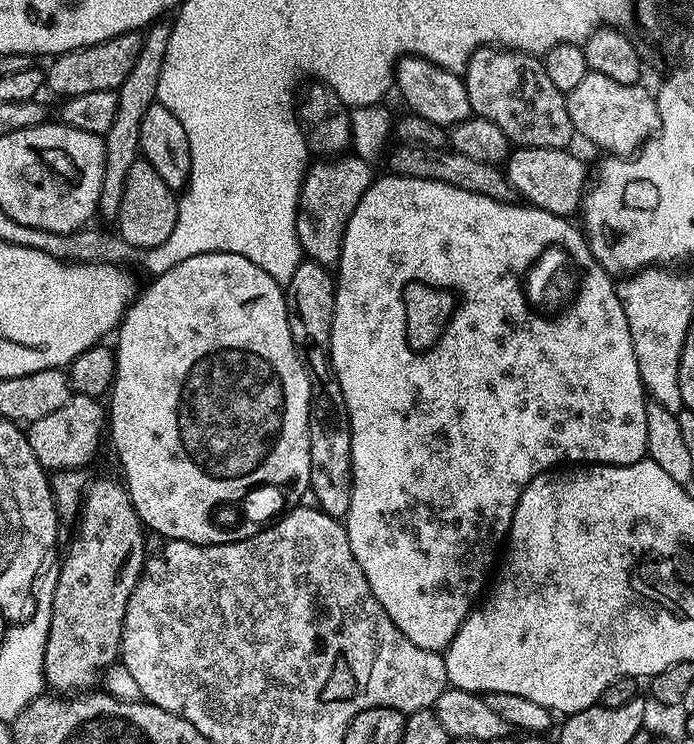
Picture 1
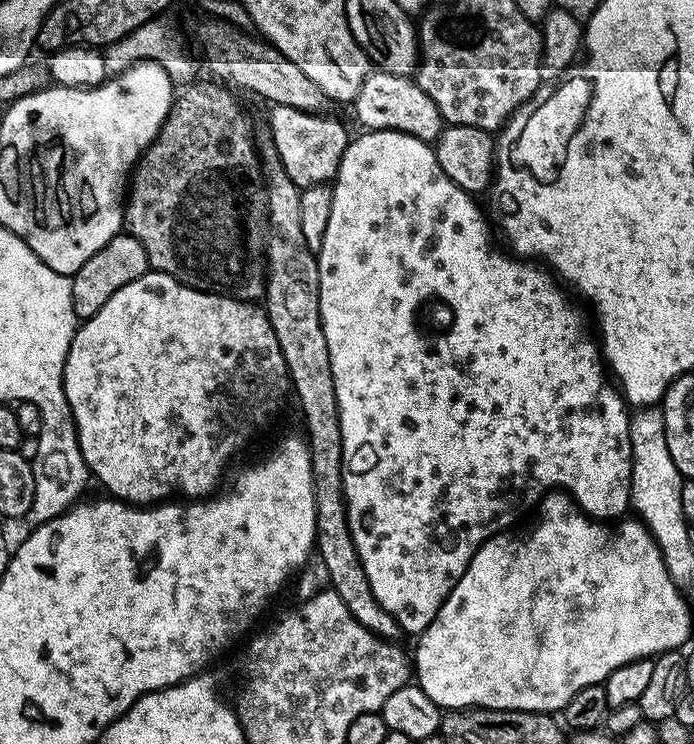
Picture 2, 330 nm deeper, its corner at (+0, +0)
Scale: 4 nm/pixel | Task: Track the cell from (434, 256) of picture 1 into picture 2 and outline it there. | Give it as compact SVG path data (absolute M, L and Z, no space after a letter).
M364 130L364 131L361 131L361 132L360 132L360 133L359 133L359 134L360 134L360 135L361 135L361 136L360 136L360 137L358 137L358 138L357 138L357 140L356 140L356 137L355 137L355 138L352 138L352 139L349 139L349 142L348 142L348 149L346 149L346 151L344 151L344 153L343 153L343 154L342 154L342 162L341 162L341 163L340 163L340 169L339 169L339 170L338 170L338 171L337 171L337 172L336 172L336 178L335 178L335 181L334 181L334 183L333 183L333 184L332 184L332 185L331 185L331 190L332 190L332 205L331 205L331 206L330 206L330 222L326 222L326 234L325 234L325 235L324 235L324 237L323 237L323 238L322 238L322 246L321 246L321 247L320 247L320 250L319 250L319 253L318 253L318 255L317 255L317 257L316 257L316 261L317 261L317 262L318 262L318 274L319 274L319 275L320 275L320 317L321 317L321 318L322 318L322 326L323 326L323 327L324 327L324 333L325 333L325 334L326 334L326 346L327 346L327 347L328 347L328 349L329 349L329 350L330 350L330 370L331 370L331 371L332 371L332 373L333 373L333 374L334 374L334 394L338 394L338 410L339 410L339 411L340 411L340 421L341 421L341 422L342 422L342 478L343 478L343 479L344 479L344 497L345 497L345 498L346 498L346 502L347 502L347 503L348 503L348 521L349 521L349 522L350 522L350 534L351 534L351 535L352 535L352 537L353 537L353 538L354 538L354 546L355 546L355 547L356 547L356 549L357 549L357 550L358 550L358 558L359 558L359 559L360 559L360 561L361 561L361 562L362 562L362 570L366 570L366 578L370 578L370 590L374 590L374 598L378 598L378 602L379 602L379 603L380 603L380 605L381 605L381 606L382 606L382 607L384 607L384 608L385 608L385 609L386 609L386 611L387 611L387 612L389 612L389 613L390 613L390 614L391 614L391 615L392 615L392 616L393 616L393 618L394 618L394 619L395 619L395 620L397 620L397 621L398 621L398 622L399 622L399 623L400 623L400 627L401 627L401 629L403 629L403 631L404 631L404 632L405 632L405 633L408 633L408 632L413 632L413 634L419 634L419 633L422 633L422 632L424 632L424 631L425 631L425 630L426 630L426 629L428 629L428 627L429 627L429 626L430 626L430 622L434 622L434 621L435 621L435 620L436 620L436 615L437 615L437 614L438 614L438 610L439 610L439 609L440 609L440 608L441 608L441 606L442 606L442 605L444 605L444 603L445 603L445 602L446 602L446 598L447 598L447 597L448 597L448 595L449 595L449 594L450 594L450 590L454 590L454 586L455 586L455 585L456 585L456 583L457 583L457 582L458 582L458 578L462 578L462 574L466 574L466 566L470 566L470 558L474 558L474 554L475 554L475 553L476 553L476 551L477 551L477 550L479 550L479 549L480 549L480 548L481 548L481 547L482 547L482 545L484 545L484 544L485 544L485 542L487 542L487 541L488 541L488 539L489 539L489 538L491 538L491 536L499 536L499 535L501 535L501 533L503 533L503 532L504 532L504 531L505 531L505 530L508 530L508 529L511 529L511 528L508 528L508 527L510 527L510 526L511 526L511 524L512 524L512 523L514 523L514 522L515 522L515 520L516 520L516 519L518 519L518 518L519 518L519 516L520 516L520 515L522 515L522 514L523 514L523 512L524 512L524 511L526 511L526 510L527 510L527 508L532 508L532 509L535 509L535 508L536 508L536 507L537 507L537 505L539 505L539 503L540 503L540 501L541 501L541 500L543 500L543 499L544 499L544 497L545 497L545 496L547 496L547 495L548 495L548 493L549 493L549 492L551 492L551 491L553 491L553 490L563 490L563 491L565 491L565 492L567 492L567 493L569 493L569 494L570 494L570 495L571 495L571 497L572 497L572 499L573 499L573 500L575 500L575 502L576 502L576 505L578 505L578 506L579 506L579 508L580 508L580 509L582 509L582 510L583 510L583 511L584 511L584 513L586 513L586 514L587 514L587 515L588 515L588 516L591 516L591 517L592 517L592 519L594 519L594 520L599 520L599 521L601 521L601 522L616 522L616 521L619 521L619 520L620 520L620 519L621 519L621 517L623 517L623 516L624 516L624 515L625 515L625 513L627 513L627 512L628 512L628 511L629 511L629 508L630 508L630 505L631 505L631 502L632 502L632 451L631 451L631 450L630 450L630 408L629 408L629 405L628 405L628 404L627 404L627 403L626 403L626 401L625 401L625 399L624 399L624 397L623 397L623 395L622 395L622 393L621 393L621 391L620 391L620 389L619 389L619 387L617 387L617 385L616 385L616 384L615 384L615 383L613 383L613 381L612 381L612 380L611 380L611 379L610 379L610 376L609 376L609 373L608 373L608 372L607 372L607 371L606 371L606 365L605 365L605 363L604 363L604 357L603 357L603 355L602 355L602 349L601 349L601 347L600 347L600 345L599 345L599 343L597 343L597 341L596 341L596 340L595 340L595 339L594 339L594 336L593 336L593 333L592 333L592 336L591 336L591 334L590 334L590 333L588 333L588 328L587 328L587 326L586 326L586 325L584 325L584 316L583 316L583 314L582 314L582 313L580 313L580 312L579 312L579 310L578 310L578 309L576 309L576 308L575 308L575 306L574 306L574 305L572 305L572 304L571 304L571 302L570 302L570 301L568 301L568 300L564 300L564 296L563 296L563 294L562 294L562 293L560 293L560 288L561 288L561 285L560 285L560 284L559 284L559 283L557 283L557 281L556 281L556 280L555 280L555 281L553 281L553 282L552 282L552 283L550 283L550 284L548 284L548 280L549 280L549 278L551 278L551 277L552 277L552 276L553 276L553 273L552 273L552 272L551 272L551 271L548 271L548 270L545 270L545 269L544 269L544 268L543 268L543 267L540 267L540 268L541 268L541 269L540 269L540 268L535 268L535 266L534 266L534 265L532 265L532 264L535 264L535 263L532 263L532 262L525 262L525 261L524 261L524 260L523 260L523 259L520 259L520 258L517 258L517 257L516 257L516 256L515 256L515 255L512 255L512 254L509 254L509 253L508 253L508 252L507 252L507 251L504 251L504 252L505 252L505 253L504 253L504 252L499 252L499 250L498 250L498 249L496 249L496 248L492 248L492 232L493 232L493 236L494 236L494 228L493 228L493 225L492 225L492 224L491 224L491 223L490 223L490 220L489 220L489 217L488 217L488 216L487 216L487 215L486 215L486 212L485 212L485 209L484 209L484 208L483 208L483 207L481 207L481 205L480 205L480 208L479 208L479 206L478 206L478 205L476 205L476 204L475 204L475 202L474 202L474 201L472 201L472 200L475 200L475 199L474 199L474 196L473 196L473 193L471 193L471 192L467 192L467 191L466 191L466 190L462 190L462 186L458 186L458 185L457 185L457 184L455 184L455 183L454 183L454 182L450 182L450 178L446 178L446 174L445 174L445 173L444 173L444 171L443 171L443 170L442 170L442 166L438 166L438 158L437 158L437 157L436 157L436 150L435 150L435 147L433 147L433 145L432 145L432 144L431 144L431 143L429 143L429 141L427 141L427 140L419 140L419 139L418 139L418 138L414 138L414 137L413 137L413 136L411 136L411 135L410 135L410 134L402 134L402 133L401 133L401 132L370 132L370 131L367 131L367 130Z

